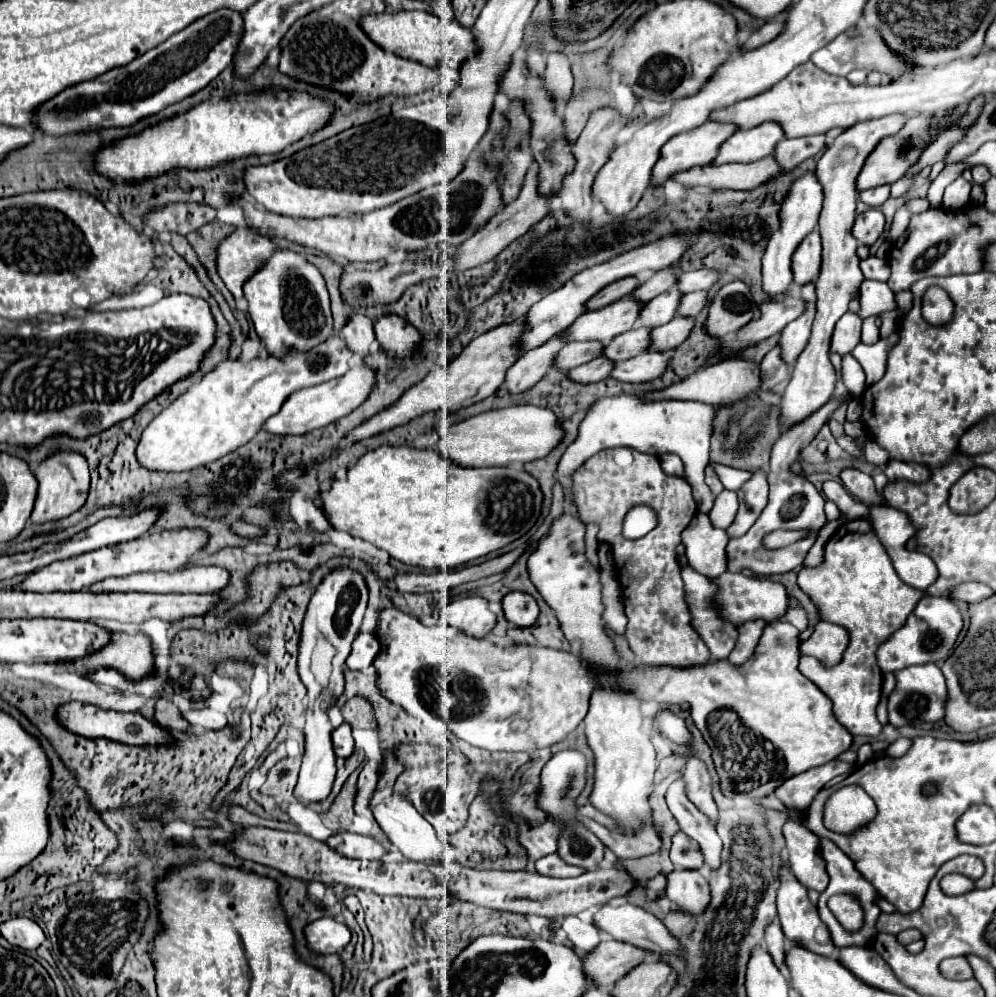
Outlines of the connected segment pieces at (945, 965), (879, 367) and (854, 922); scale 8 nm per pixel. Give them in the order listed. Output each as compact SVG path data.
M964 956L946 958L942 962L942 974L948 978L956 978L956 980L966 980L966 978L974 976L974 972L972 972L972 968Z
M892 334L886 340L880 340L872 346L868 344L858 344L852 352L852 356L862 364L864 372L866 372L866 384L872 386L874 382L878 382L884 372L886 372L886 358L890 348L898 342L898 334Z
M836 894L830 898L830 910L836 916L836 920L844 926L848 932L856 932L864 924L864 912L856 896L850 894Z

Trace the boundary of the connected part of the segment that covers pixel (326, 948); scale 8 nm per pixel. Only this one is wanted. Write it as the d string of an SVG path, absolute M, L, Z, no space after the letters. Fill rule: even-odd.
M320 918L312 924L306 926L306 940L308 946L314 952L320 954L334 954L346 948L346 944L350 942L350 930L344 922L338 922L334 918Z

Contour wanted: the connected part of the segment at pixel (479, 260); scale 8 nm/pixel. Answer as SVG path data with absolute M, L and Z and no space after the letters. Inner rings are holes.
M532 162L532 166L528 168L528 174L526 174L526 182L524 182L524 188L520 192L520 198L514 200L514 204L508 204L504 208L504 212L496 212L494 218L490 218L484 226L478 228L478 232L474 232L474 236L470 236L466 240L466 244L460 244L454 254L454 262L458 264L458 270L466 270L466 268L472 268L472 266L478 266L478 264L484 264L484 262L490 262L494 256L498 256L510 242L518 240L520 236L524 236L534 224L538 224L548 212L550 212L550 204L552 200L550 198L542 198L538 194L538 164Z

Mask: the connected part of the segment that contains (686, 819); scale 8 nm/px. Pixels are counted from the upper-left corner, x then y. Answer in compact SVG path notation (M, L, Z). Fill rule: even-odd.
M678 776L670 784L666 792L666 802L670 806L670 812L678 820L680 830L700 844L706 858L706 868L716 870L720 866L722 840L718 838L712 820L686 796L686 782L682 776Z

